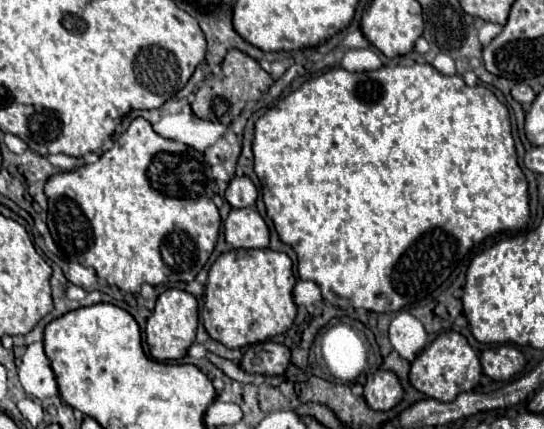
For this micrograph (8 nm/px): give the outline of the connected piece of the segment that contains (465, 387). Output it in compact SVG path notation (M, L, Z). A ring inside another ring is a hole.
M444 331L440 333L428 349L424 349L416 361L412 361L410 381L412 385L438 401L454 401L460 393L472 391L482 377L480 355L468 345L468 339L458 331Z

